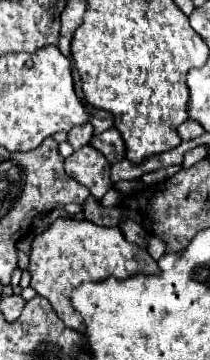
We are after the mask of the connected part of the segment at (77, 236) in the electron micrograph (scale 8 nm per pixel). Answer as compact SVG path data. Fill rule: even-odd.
M56 219L44 233L34 237L30 249L30 287L44 299L50 301L56 315L64 321L66 327L82 331L82 317L72 309L70 293L84 281L102 281L106 277L126 279L134 273L158 273L156 261L140 245L130 245L120 229L98 227L90 221L78 219Z

